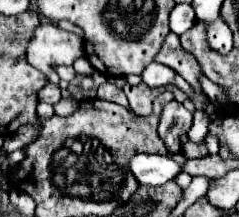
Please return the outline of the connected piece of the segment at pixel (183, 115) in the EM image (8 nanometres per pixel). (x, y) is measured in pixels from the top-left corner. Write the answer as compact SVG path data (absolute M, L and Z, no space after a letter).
M170 101L164 107L160 115L158 135L164 141L170 155L184 155L180 137L190 131L190 125L192 125L192 113L184 105L180 105L178 101Z

